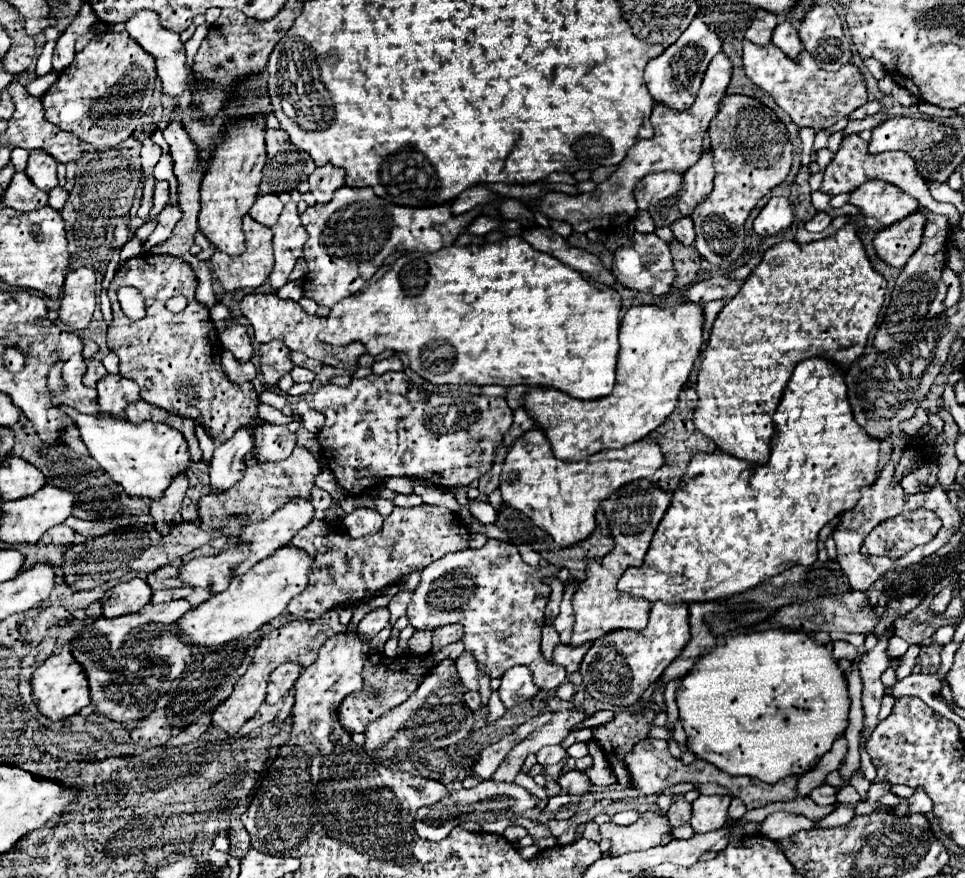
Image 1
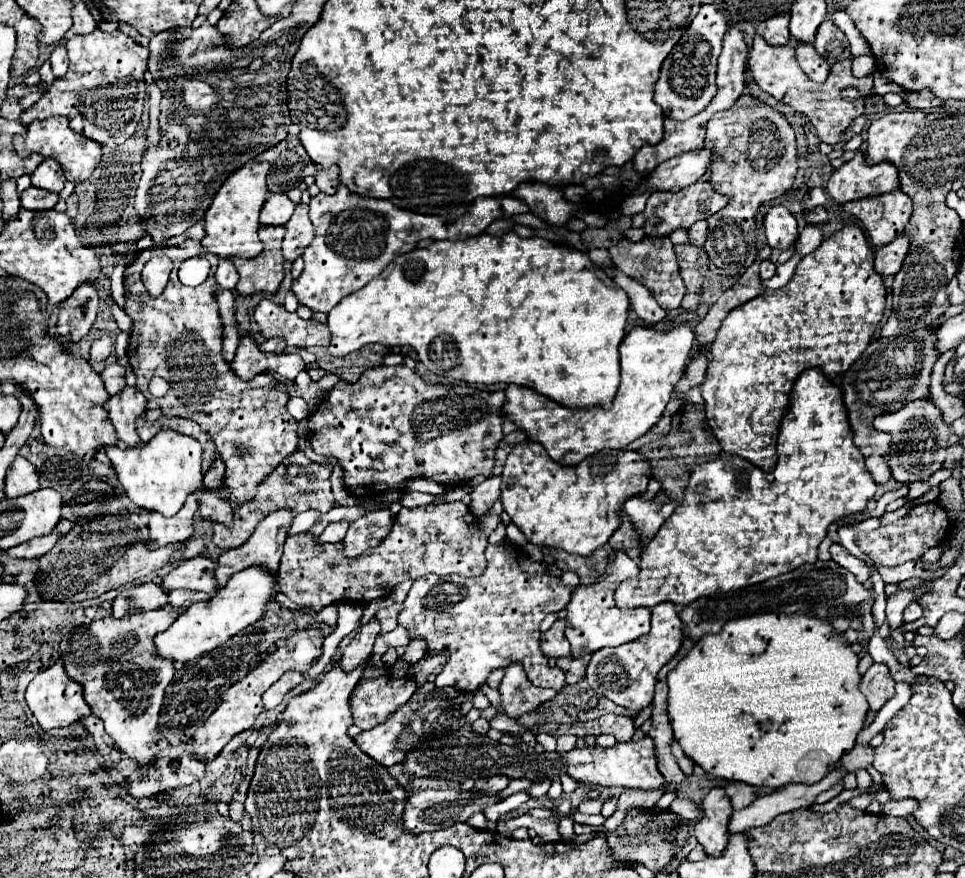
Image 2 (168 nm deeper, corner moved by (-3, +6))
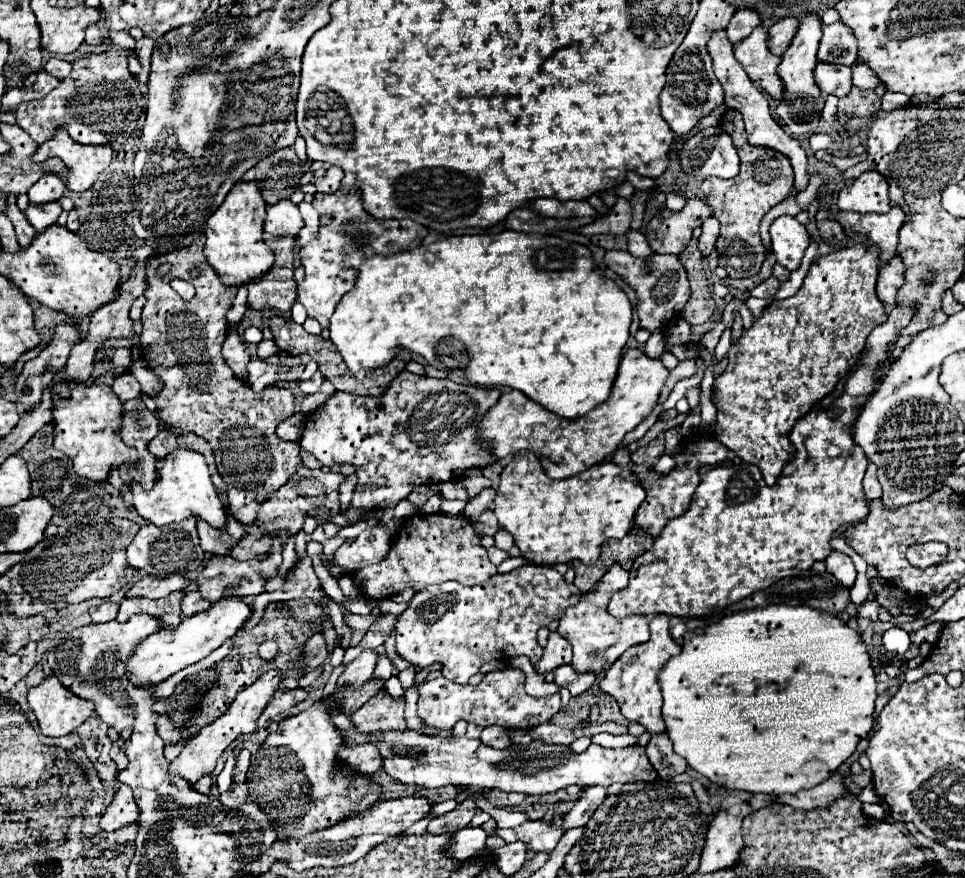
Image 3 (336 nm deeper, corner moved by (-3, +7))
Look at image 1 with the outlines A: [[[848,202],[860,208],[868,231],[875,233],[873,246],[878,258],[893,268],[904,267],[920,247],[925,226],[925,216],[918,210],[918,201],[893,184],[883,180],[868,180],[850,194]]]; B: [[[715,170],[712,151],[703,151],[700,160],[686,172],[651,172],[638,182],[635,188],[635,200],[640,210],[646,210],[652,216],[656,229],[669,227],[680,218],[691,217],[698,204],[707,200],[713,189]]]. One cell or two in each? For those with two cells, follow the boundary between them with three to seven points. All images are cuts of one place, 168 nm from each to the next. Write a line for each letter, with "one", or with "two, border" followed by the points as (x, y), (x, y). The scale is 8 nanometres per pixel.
A: two, border (917, 210), (896, 222), (875, 233)
B: two, border (683, 173), (681, 187), (672, 195), (659, 203), (653, 203), (647, 209)

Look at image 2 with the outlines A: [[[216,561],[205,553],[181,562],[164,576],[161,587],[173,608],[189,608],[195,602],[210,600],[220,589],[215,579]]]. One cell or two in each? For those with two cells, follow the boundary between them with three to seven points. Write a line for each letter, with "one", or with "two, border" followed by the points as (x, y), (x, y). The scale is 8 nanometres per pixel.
A: two, border (166, 591), (184, 588), (212, 594)

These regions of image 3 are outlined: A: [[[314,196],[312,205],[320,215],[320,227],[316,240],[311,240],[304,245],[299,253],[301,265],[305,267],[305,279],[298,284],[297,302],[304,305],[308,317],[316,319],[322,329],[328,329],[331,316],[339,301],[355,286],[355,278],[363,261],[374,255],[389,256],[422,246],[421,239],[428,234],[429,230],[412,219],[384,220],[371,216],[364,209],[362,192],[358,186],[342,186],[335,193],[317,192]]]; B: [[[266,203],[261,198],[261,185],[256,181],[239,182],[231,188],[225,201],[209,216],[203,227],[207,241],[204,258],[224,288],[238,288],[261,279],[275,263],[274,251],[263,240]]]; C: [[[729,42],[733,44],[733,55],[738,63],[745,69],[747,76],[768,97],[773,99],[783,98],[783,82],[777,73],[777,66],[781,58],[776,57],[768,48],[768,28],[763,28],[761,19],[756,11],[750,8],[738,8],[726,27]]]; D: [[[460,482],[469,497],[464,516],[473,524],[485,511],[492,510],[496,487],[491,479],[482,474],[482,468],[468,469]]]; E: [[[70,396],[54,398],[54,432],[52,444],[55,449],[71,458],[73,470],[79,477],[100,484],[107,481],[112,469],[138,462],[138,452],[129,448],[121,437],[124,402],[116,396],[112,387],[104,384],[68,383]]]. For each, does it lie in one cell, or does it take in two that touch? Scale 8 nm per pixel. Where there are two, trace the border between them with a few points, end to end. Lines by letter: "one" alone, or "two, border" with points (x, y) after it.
A: one
B: one
C: two, border (760, 24), (747, 36), (733, 44)
D: two, border (494, 487), (485, 488), (469, 501)
E: one

